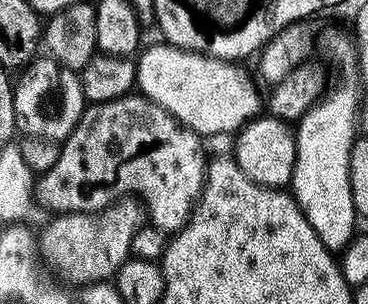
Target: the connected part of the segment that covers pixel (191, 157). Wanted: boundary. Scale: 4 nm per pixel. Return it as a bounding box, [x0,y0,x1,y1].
[35,92,209,236]

